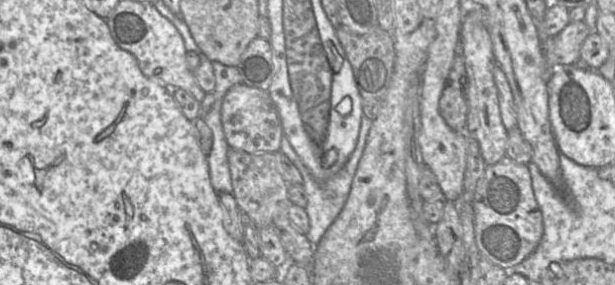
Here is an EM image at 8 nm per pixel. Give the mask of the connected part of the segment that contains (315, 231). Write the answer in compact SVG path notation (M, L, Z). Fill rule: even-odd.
M363 114L355 149L353 150L352 154L348 158L345 165L337 173L335 173L325 181L317 181L312 177L312 175L306 168L306 166L303 164L300 157L297 155L297 153L291 146L288 138L283 134L283 137L281 139L280 151L284 155L286 155L290 159L290 161L298 168L303 178L302 185L305 189L305 192L307 194L307 199L308 199L305 210L309 217L309 223L310 223L310 229L308 233L305 234L305 236L308 238L308 240L312 243L313 246L319 244L324 233L338 217L338 215L342 211L347 201L359 161L361 159L361 156L363 154L366 145L367 137L372 122L373 121L371 119L367 118Z

